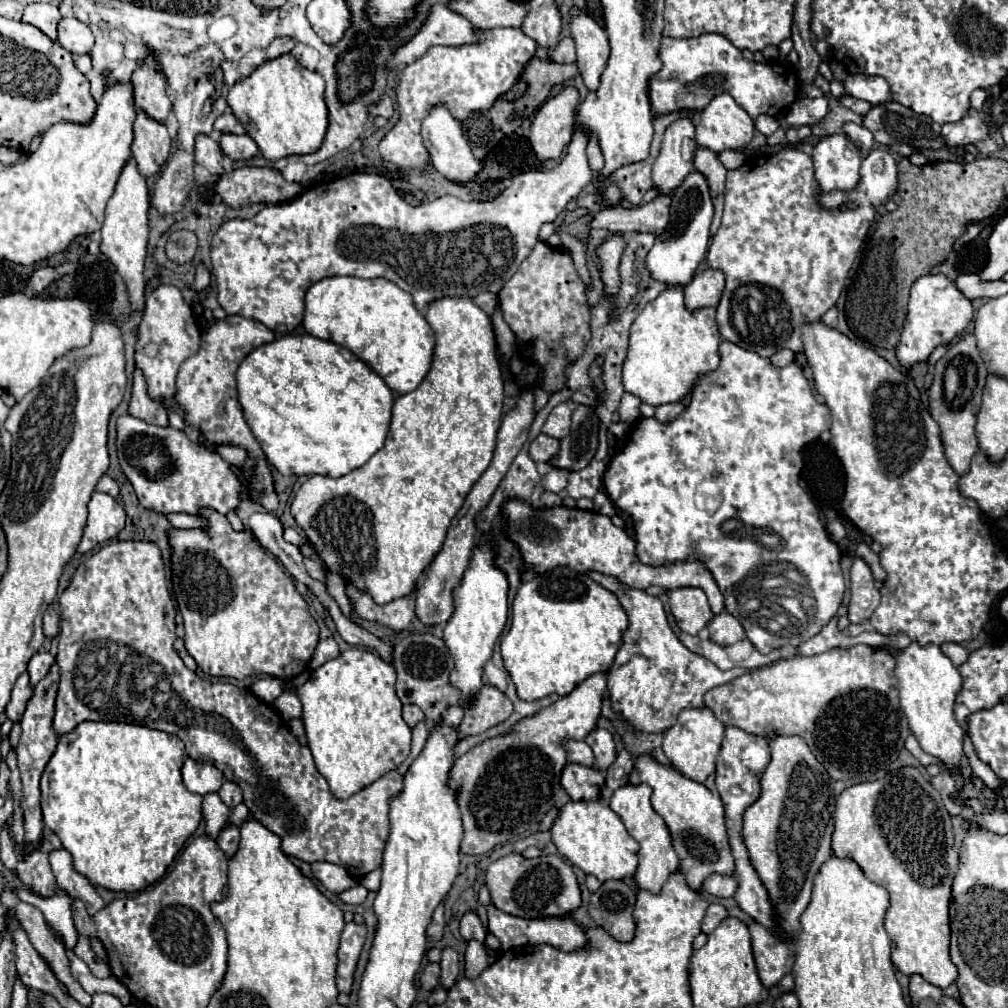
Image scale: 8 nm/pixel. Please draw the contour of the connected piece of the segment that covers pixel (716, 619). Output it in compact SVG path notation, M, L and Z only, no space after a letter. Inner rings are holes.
M721 612L721 616L713 616L713 620L707 624L707 628L709 628L711 640L719 646L731 646L739 640L745 640L743 626L729 612Z

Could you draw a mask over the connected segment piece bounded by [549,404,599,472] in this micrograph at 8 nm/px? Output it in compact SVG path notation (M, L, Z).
M579 404L573 410L571 432L561 440L561 448L549 460L549 464L567 472L583 470L597 452L597 430L599 430L599 416L595 414L595 410Z

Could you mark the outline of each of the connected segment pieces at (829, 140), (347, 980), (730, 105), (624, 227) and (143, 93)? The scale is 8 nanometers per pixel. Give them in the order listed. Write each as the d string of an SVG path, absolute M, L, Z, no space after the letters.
M845 134L821 138L813 148L815 178L823 192L853 190L859 182L859 166L863 154L849 142Z
M349 922L349 924L345 924L345 928L343 928L341 946L339 946L339 950L337 950L339 962L337 962L337 976L335 976L335 978L337 978L337 988L339 988L339 992L345 992L345 994L351 992L353 972L355 972L355 966L357 966L357 960L359 960L363 942L365 942L365 934L367 934L365 924Z
M715 96L701 112L697 144L713 152L741 150L753 140L753 118L729 96Z
M657 196L649 204L637 208L603 208L597 212L589 226L609 232L649 232L661 236L669 228L671 196Z
M145 60L133 72L133 96L137 110L145 112L155 122L165 124L167 116L171 114L171 102L165 94L165 76L157 70L155 60Z

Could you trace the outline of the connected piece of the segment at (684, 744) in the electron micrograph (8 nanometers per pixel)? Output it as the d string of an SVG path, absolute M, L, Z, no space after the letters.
M687 708L679 714L677 724L671 726L663 736L663 752L671 760L671 764L687 778L695 782L705 782L709 774L715 772L715 760L721 748L725 726L715 718L715 714L705 708Z

